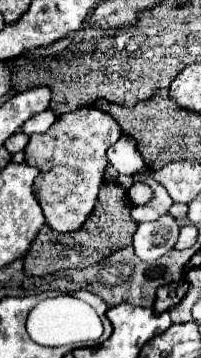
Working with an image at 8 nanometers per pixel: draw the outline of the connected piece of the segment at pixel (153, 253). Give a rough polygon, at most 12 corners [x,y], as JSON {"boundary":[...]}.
{"boundary":[[172,215],[140,223],[136,255],[158,259],[176,245],[180,223]]}

